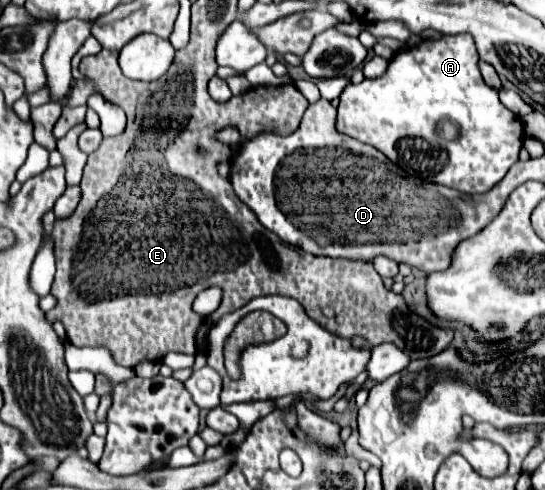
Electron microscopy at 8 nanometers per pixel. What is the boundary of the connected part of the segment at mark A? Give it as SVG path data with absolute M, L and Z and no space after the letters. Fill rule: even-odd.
M455 34L455 36L441 36L439 40L423 40L421 44L413 46L413 48L407 48L407 50L401 50L393 56L391 64L389 64L389 70L379 76L379 78L373 78L373 80L363 80L361 84L349 84L343 94L341 94L341 102L339 102L339 114L337 114L337 128L343 132L343 134L349 134L351 138L357 138L365 144L371 144L375 146L377 150L381 150L385 156L391 158L391 162L397 162L397 166L401 166L407 174L413 174L415 178L425 178L429 182L437 182L437 184L443 184L443 186L449 186L449 188L455 188L463 194L481 194L481 192L487 192L491 190L499 180L503 180L503 176L507 174L507 170L519 160L519 150L523 146L523 124L517 116L517 132L515 132L515 114L511 110L507 110L501 102L499 102L499 94L495 88L487 86L479 74L479 68L477 68L477 62L479 62L479 54L477 54L477 48L473 44L473 36L471 34ZM441 120L451 120L453 124L459 126L459 136L455 140L445 140L445 138L439 138L437 136L437 124Z

